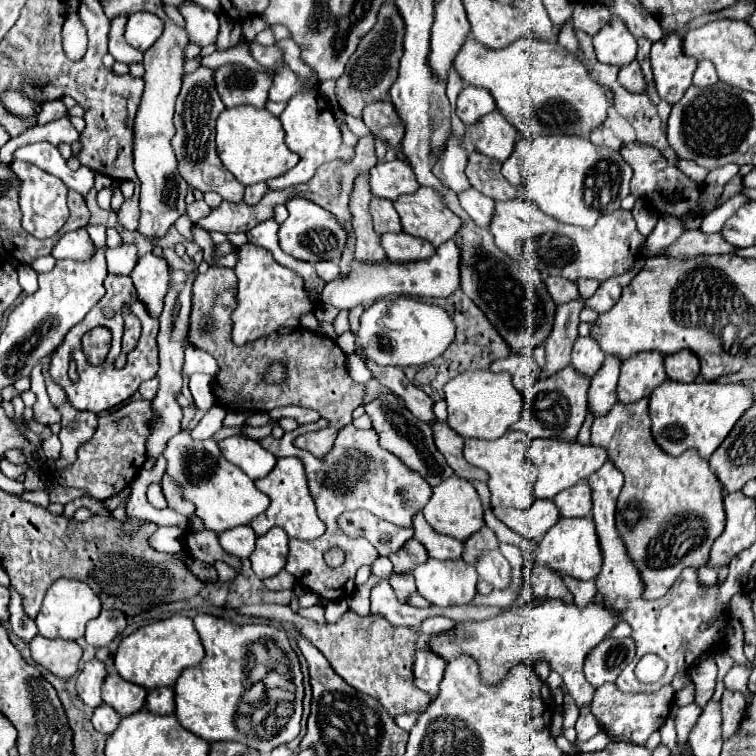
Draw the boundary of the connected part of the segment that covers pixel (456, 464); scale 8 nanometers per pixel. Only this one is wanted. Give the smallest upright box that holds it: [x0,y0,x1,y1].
[431,420,487,482]

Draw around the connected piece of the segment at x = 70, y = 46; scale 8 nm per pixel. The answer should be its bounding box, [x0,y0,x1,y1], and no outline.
[62,13,87,61]

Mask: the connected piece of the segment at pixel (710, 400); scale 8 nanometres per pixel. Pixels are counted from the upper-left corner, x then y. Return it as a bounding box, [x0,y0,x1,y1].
[649,380,755,458]

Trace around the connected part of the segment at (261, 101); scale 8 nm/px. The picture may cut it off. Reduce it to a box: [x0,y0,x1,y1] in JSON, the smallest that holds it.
[213,64,273,108]

